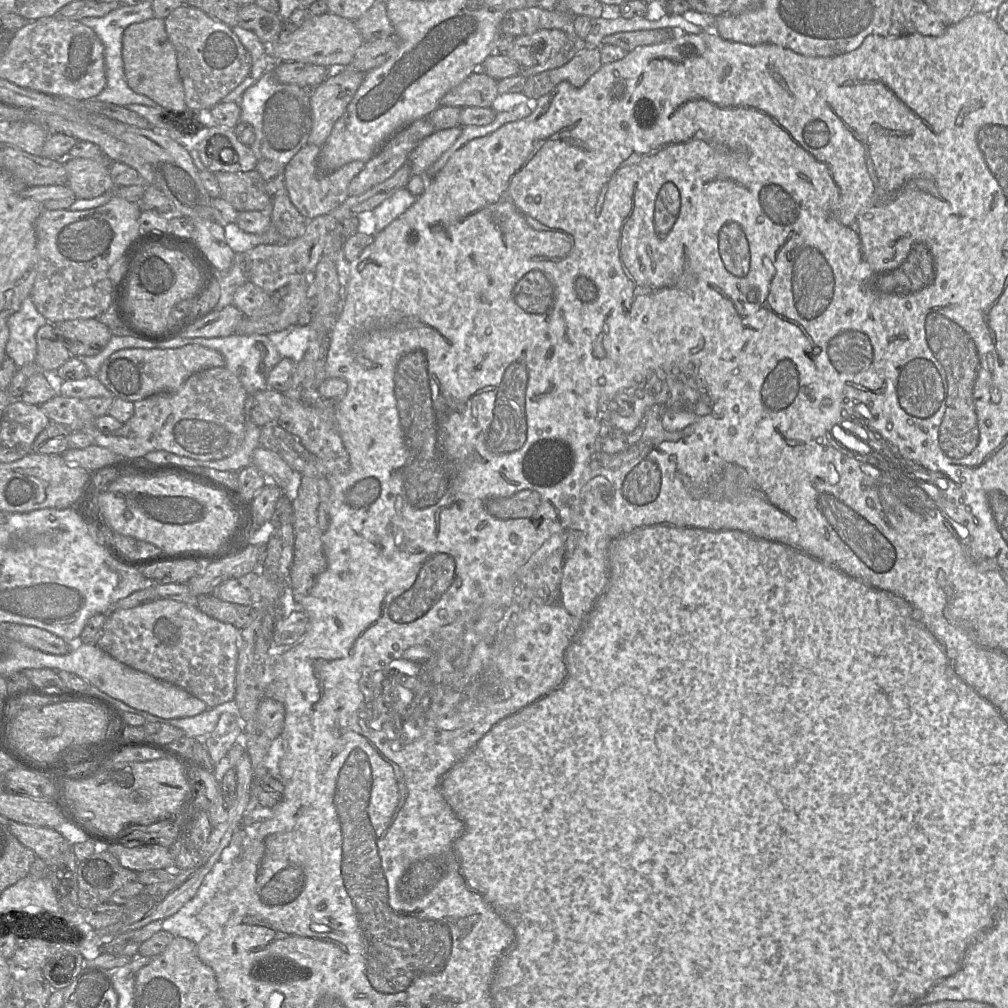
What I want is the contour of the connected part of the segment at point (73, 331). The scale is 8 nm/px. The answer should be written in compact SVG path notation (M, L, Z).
M96 318L66 320L55 327L73 357L98 355L112 336L108 327Z

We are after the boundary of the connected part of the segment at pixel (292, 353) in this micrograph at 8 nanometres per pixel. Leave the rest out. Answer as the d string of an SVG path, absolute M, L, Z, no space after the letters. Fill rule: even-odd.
M295 324L287 327L285 330L272 332L267 336L281 357L290 358L296 364L303 359L308 349L311 326L299 326Z

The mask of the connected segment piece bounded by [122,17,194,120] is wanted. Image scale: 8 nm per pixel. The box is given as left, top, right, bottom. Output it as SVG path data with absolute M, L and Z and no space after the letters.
M154 17L128 26L122 36L122 59L127 84L135 93L146 96L165 110L179 115L178 119L187 119L186 115L194 114L188 110L184 100L176 52L168 39L164 20Z

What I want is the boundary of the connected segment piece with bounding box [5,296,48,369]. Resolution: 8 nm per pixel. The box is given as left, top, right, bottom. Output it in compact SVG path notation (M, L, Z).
M26 297L20 309L9 316L9 339L5 354L19 368L35 363L37 355L36 333L47 324L47 319L37 310L32 297Z

